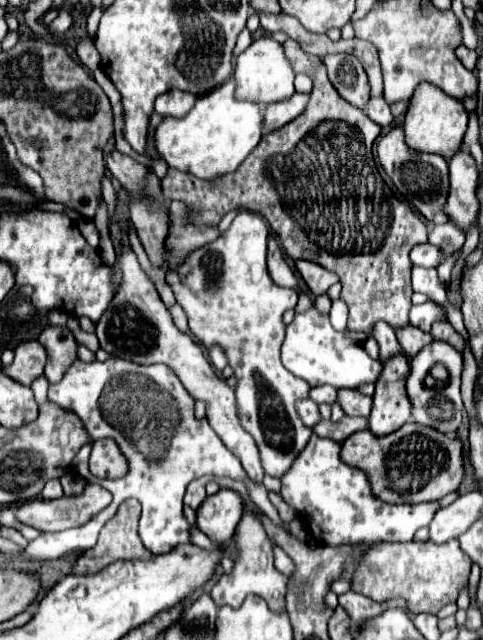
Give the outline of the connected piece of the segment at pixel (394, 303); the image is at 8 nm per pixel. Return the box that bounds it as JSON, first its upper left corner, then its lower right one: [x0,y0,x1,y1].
[161,38,427,334]

